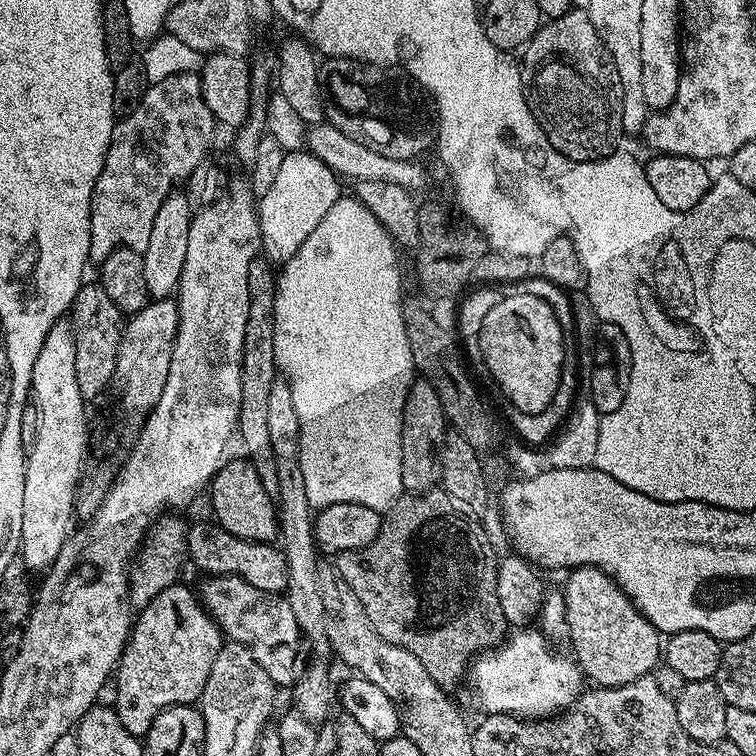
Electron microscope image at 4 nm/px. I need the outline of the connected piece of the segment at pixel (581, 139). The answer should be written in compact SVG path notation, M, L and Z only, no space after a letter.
M573 6L557 20L541 23L532 35L523 53L522 76L526 81L526 99L540 129L552 144L552 149L571 160L603 160L621 147L620 136L625 135L622 126L622 82L610 50L598 38L594 22L590 22L583 7Z

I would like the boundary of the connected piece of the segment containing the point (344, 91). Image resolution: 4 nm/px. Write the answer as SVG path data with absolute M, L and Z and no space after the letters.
M332 58L327 61L328 69L322 72L324 89L324 110L327 123L342 130L350 138L370 146L378 154L395 160L415 161L428 147L433 147L438 136L438 117L434 105L427 95L418 87L415 80L407 74L400 74L395 80L389 69L372 62Z

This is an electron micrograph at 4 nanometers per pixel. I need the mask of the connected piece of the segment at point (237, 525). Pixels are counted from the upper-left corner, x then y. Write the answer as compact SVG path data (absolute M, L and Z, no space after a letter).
M229 459L221 464L212 478L212 512L215 523L243 540L263 540L272 542L278 536L278 508L273 497L266 494L258 478L258 470L247 459Z

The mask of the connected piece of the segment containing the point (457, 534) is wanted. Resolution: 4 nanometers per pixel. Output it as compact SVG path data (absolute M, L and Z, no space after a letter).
M433 490L431 492L422 492L419 494L404 494L401 495L400 499L388 509L387 512L383 513L380 529L378 530L378 538L374 538L374 542L370 542L370 546L365 548L359 548L358 550L350 550L349 552L337 552L335 553L334 560L336 560L336 565L334 565L335 571L339 576L346 581L354 590L354 594L357 595L358 602L362 604L362 609L366 612L366 618L369 619L370 626L377 631L377 634L381 636L386 642L392 643L394 646L404 647L410 653L414 654L418 661L422 662L423 666L426 666L427 673L430 674L431 678L434 678L434 682L438 684L441 688L445 690L452 690L452 687L459 682L460 679L465 679L466 669L469 667L470 661L477 655L478 650L491 650L496 647L497 644L501 643L505 639L506 633L509 631L510 625L508 620L505 618L502 612L502 606L498 602L498 594L496 593L496 566L498 563L498 552L492 549L492 544L483 536L484 528L479 524L479 519L469 518L467 515L462 514L462 509L460 505L454 503L451 498L448 497L448 493L443 490Z

